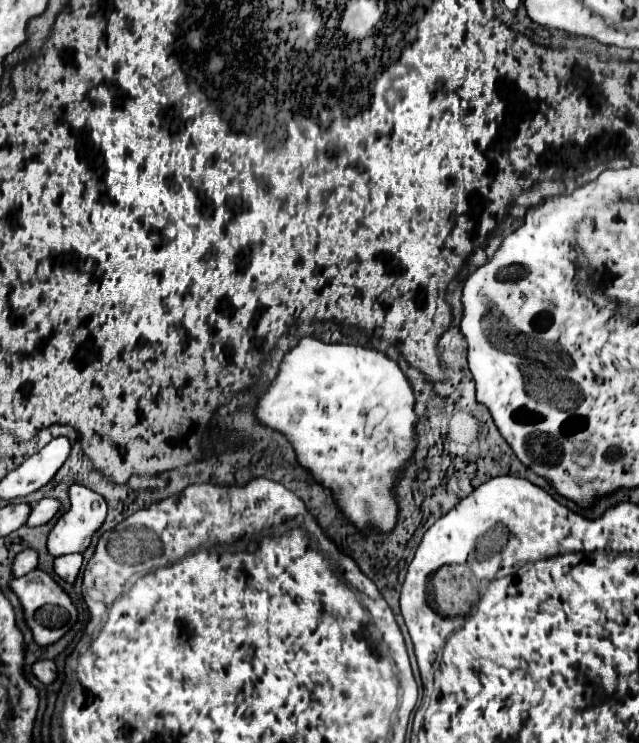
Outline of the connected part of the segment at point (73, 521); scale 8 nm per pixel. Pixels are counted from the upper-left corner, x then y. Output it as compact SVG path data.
M72 484L70 486L68 500L70 500L68 510L56 518L52 530L48 532L48 538L46 538L46 548L52 556L84 552L88 548L90 540L92 540L92 534L100 528L100 524L106 518L106 500L98 492L94 492L94 490L90 490L82 484Z

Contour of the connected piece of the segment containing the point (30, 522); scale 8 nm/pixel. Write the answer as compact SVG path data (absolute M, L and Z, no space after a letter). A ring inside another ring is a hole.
M50 498L40 500L38 504L32 506L32 514L28 516L26 526L42 526L42 524L50 522L58 514L58 508L60 508L58 500L50 500Z

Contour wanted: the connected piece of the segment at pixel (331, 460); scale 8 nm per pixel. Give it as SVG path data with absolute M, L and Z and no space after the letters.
M312 336L302 338L298 346L284 356L276 380L256 406L256 416L262 424L286 434L298 454L298 462L308 468L318 482L332 488L338 506L360 530L366 526L374 526L382 532L394 528L398 506L394 504L390 488L394 486L394 476L402 472L404 462L416 446L414 426L418 420L414 414L412 388L394 360L364 346L326 344Z

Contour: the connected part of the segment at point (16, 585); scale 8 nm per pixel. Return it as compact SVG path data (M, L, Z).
M38 568L32 570L32 572L28 572L26 576L12 578L10 590L18 596L18 600L22 604L22 612L24 612L24 622L32 630L34 642L38 646L54 644L76 622L76 608L70 602L68 594L46 572L42 572Z

